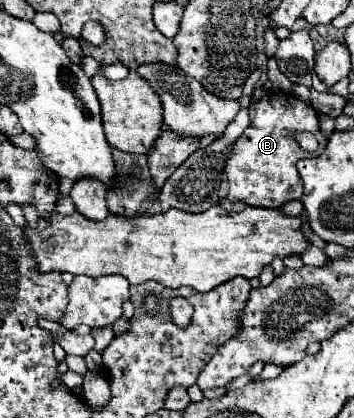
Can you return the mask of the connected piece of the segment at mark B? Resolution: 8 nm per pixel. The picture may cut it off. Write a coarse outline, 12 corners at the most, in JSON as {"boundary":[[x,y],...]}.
{"boundary":[[294,94],[252,100],[224,174],[228,200],[300,200],[296,134],[326,148],[316,112]]}

